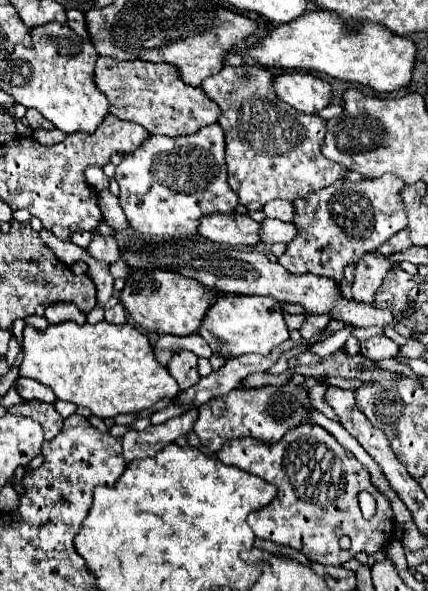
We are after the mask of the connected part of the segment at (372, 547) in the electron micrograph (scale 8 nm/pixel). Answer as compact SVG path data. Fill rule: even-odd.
M310 422L292 428L286 432L284 440L278 440L278 444L262 444L260 440L250 438L230 440L230 444L216 456L222 464L232 464L244 472L256 474L278 488L276 500L248 516L248 524L258 538L290 546L302 552L308 560L326 566L342 566L358 552L374 554L392 540L392 528L396 524L390 500L374 488L368 470L354 458L354 454L340 446L336 438L318 424ZM362 490L370 492L376 500L376 516L370 520L364 520L358 506L358 494ZM342 536L350 536L350 550L338 546Z

